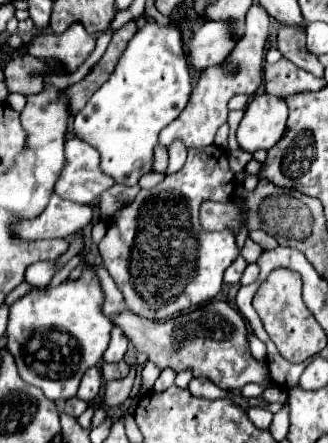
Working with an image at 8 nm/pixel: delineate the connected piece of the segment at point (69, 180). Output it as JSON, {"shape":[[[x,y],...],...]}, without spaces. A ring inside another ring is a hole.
{"shape":[[[69,137],[65,143],[67,165],[55,183],[55,193],[75,203],[91,203],[115,181],[101,173],[99,151],[79,137]]]}

